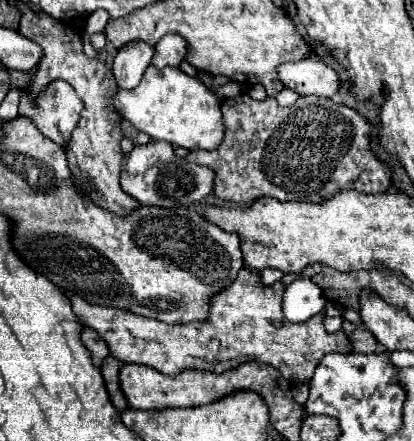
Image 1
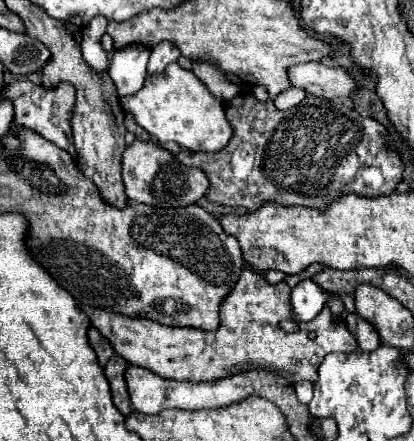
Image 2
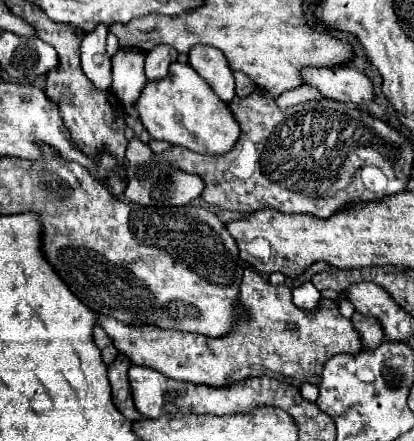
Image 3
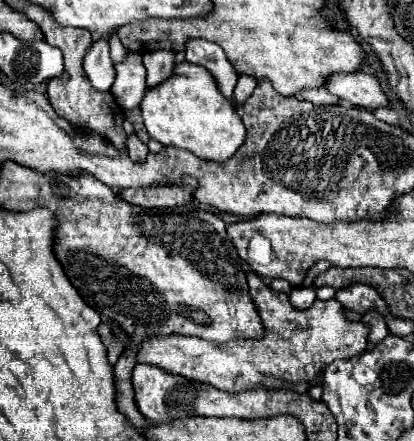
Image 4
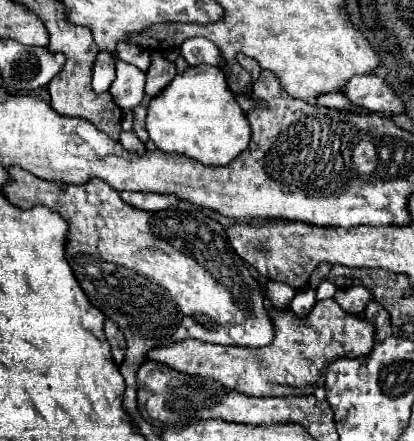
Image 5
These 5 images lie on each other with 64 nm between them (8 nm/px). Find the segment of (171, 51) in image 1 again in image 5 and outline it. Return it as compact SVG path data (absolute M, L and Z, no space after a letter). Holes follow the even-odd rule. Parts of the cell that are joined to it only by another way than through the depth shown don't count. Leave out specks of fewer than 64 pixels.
M152 54L152 68L146 72L146 96L154 98L158 96L176 76L176 66L168 62L162 54Z

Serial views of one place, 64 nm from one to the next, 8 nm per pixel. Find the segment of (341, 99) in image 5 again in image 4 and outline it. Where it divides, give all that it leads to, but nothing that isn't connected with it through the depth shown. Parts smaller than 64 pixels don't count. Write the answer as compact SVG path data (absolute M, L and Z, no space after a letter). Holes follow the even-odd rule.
M316 88L312 92L302 92L300 98L308 100L308 102L314 102L314 104L338 104L340 98L330 94L326 88Z

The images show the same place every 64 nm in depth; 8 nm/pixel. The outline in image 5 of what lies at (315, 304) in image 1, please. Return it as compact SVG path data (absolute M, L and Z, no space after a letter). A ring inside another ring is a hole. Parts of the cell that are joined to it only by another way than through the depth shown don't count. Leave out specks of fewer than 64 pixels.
M302 288L302 290L296 292L296 296L294 296L292 304L290 304L290 310L298 318L304 318L314 308L314 304L316 304L316 292L312 288Z

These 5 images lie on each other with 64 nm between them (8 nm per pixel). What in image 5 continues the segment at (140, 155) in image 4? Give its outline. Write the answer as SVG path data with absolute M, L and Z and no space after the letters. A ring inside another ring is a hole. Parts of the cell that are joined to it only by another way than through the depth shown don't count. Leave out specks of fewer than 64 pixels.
M120 132L120 144L128 150L128 152L132 152L132 154L140 154L140 152L144 152L144 144L138 140L138 136L134 134L134 132Z

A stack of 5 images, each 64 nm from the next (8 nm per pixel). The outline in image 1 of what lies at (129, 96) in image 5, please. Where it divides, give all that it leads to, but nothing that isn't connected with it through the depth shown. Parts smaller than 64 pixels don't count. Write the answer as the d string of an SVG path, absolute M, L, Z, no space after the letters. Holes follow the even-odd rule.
M136 40L120 48L112 64L112 72L118 86L122 90L134 90L140 84L142 74L148 68L150 60L152 60L152 46L144 44L142 40Z

